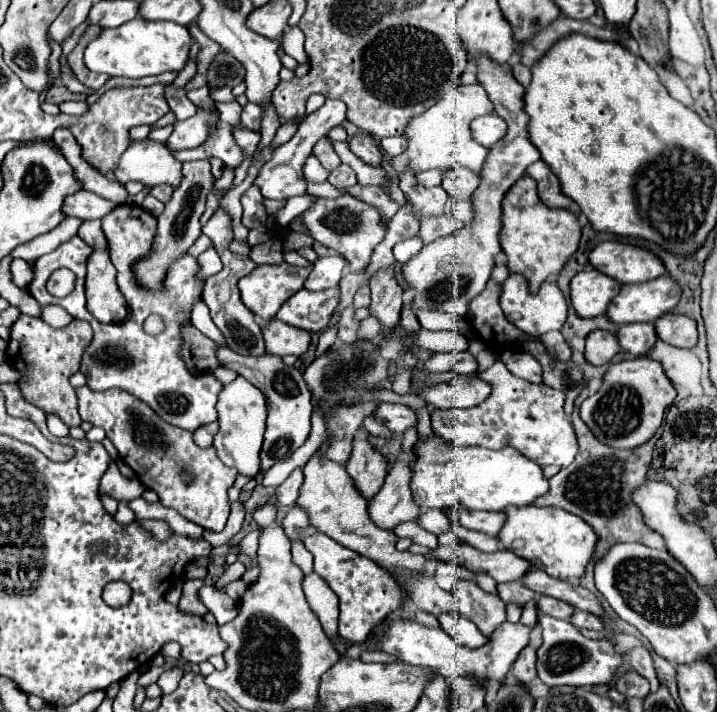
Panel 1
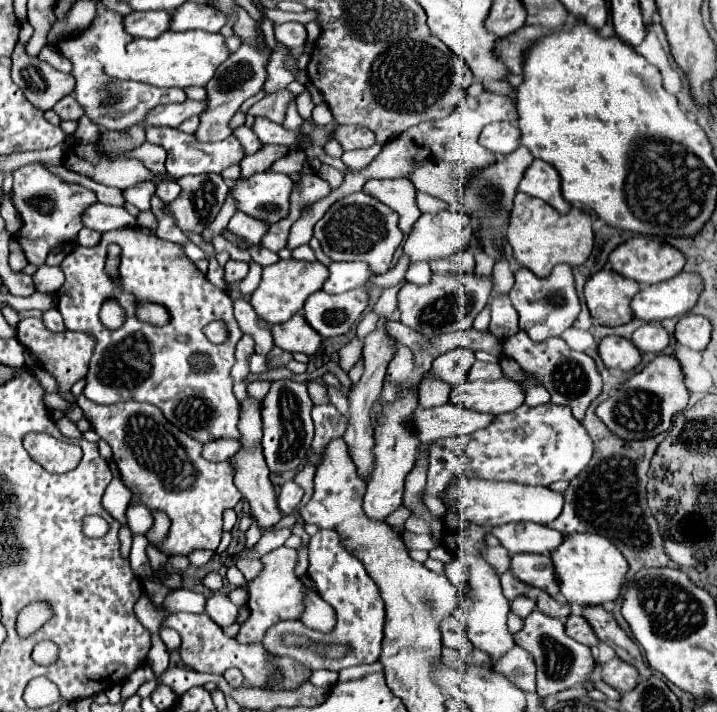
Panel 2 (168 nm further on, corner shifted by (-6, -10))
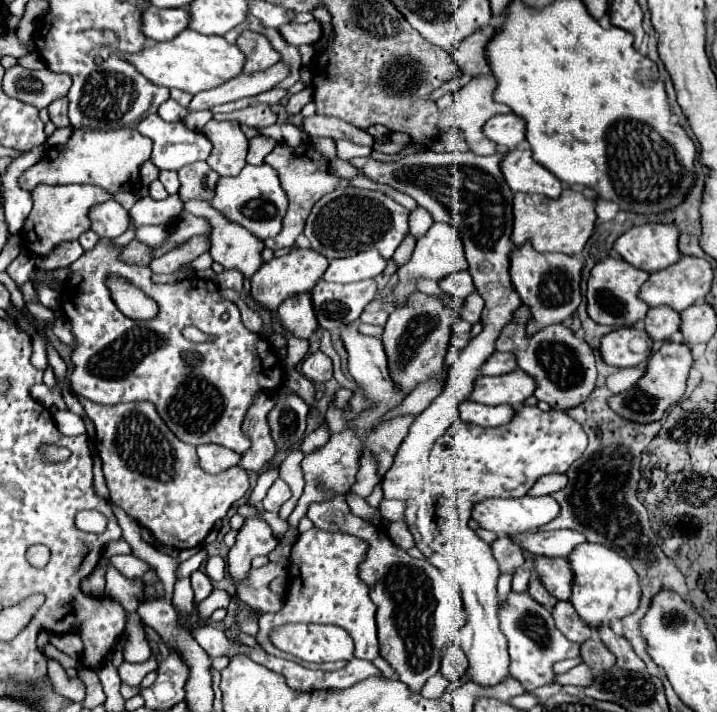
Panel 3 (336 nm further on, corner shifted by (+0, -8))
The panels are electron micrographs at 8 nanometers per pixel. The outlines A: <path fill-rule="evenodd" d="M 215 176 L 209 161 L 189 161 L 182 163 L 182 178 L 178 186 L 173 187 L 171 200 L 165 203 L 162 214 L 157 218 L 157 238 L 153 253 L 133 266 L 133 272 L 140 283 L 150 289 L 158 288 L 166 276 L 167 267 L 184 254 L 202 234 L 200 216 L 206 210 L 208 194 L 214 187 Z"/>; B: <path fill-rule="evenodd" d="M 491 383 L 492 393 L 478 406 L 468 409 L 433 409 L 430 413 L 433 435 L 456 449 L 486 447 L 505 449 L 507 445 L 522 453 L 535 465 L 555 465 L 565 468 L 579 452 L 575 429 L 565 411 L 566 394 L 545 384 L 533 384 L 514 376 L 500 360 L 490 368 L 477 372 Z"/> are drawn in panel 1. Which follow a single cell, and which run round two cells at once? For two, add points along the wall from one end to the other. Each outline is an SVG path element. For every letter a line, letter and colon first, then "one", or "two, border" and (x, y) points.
A: one
B: one

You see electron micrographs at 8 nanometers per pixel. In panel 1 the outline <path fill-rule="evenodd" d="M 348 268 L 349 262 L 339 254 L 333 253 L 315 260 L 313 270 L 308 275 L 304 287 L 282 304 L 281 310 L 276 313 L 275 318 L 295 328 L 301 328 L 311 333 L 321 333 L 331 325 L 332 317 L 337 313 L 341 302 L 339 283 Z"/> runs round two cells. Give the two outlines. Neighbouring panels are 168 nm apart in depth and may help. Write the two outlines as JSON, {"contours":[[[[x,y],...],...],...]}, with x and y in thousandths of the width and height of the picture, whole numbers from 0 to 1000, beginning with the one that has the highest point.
{"contours":[[[[473,357],[446,361],[437,368],[437,379],[430,386],[424,404],[441,410],[473,402],[485,376],[487,368]]],[[[473,402],[437,410],[421,403],[393,427],[384,447],[434,468],[448,468],[462,456],[476,424]]]]}

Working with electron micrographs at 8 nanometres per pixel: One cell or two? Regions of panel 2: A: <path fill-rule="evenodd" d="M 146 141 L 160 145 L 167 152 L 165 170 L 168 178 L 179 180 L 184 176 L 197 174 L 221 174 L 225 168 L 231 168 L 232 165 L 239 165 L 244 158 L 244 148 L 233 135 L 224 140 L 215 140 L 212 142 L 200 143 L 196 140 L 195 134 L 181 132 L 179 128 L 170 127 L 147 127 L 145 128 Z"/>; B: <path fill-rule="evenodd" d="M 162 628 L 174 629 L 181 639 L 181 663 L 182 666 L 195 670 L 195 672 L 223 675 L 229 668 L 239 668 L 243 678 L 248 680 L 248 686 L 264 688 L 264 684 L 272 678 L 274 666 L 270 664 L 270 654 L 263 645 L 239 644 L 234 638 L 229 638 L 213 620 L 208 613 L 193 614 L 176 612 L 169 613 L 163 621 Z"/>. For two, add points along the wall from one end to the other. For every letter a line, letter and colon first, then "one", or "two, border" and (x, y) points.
A: one
B: one

